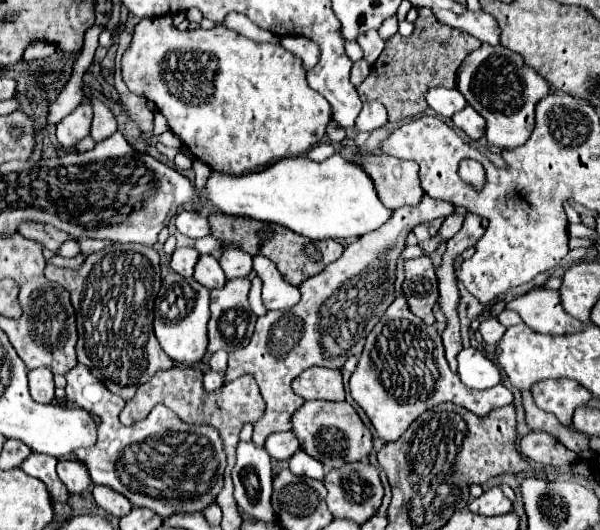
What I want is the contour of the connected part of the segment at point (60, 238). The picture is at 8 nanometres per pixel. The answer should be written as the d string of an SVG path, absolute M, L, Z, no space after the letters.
M22 223L18 227L20 235L28 237L28 239L36 239L40 241L44 247L48 247L52 253L58 253L58 247L70 239L66 233L50 227L50 225L36 225L36 223Z

